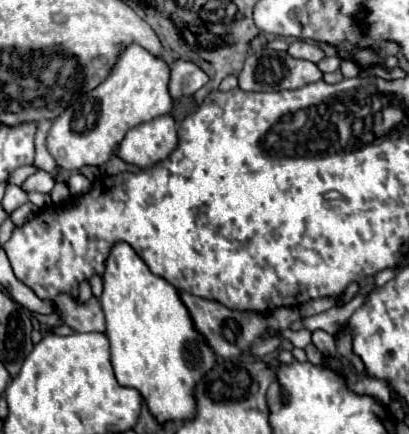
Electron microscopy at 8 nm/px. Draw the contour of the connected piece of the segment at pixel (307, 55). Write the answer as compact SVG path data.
M295 40L289 44L287 54L299 60L309 60L309 62L319 62L323 58L323 52L319 50L319 46L311 44L311 42L303 42L303 40Z

